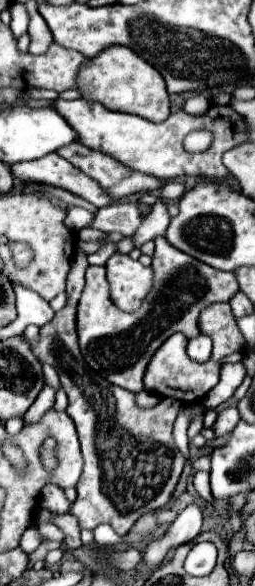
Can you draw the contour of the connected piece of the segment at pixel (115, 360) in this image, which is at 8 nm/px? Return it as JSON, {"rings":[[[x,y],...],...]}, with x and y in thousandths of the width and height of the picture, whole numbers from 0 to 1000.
{"rings":[[[616,404],[608,418],[616,425],[592,452],[608,466],[600,490],[569,503],[537,531],[506,534],[451,524],[451,517],[427,510],[412,459],[357,452],[341,456],[333,493],[302,520],[302,572],[341,623],[396,643],[427,647],[427,654],[522,671],[561,667],[561,633],[592,606],[663,572],[702,565],[733,578],[757,578],[765,572],[780,572],[780,534],[827,517],[906,510],[906,503],[922,503],[922,497],[937,493],[914,466],[882,466],[820,456],[812,449],[788,449],[780,442],[749,442],[749,435],[671,422],[647,404]]]}

